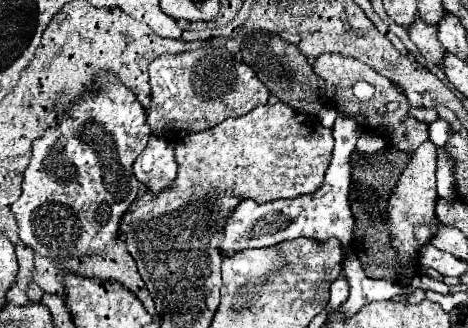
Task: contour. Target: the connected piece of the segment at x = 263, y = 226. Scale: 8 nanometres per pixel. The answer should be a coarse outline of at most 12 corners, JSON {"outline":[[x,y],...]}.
{"outline":[[338,110],[322,186],[290,200],[242,200],[222,254],[308,236],[350,250],[350,154],[360,124]]}

